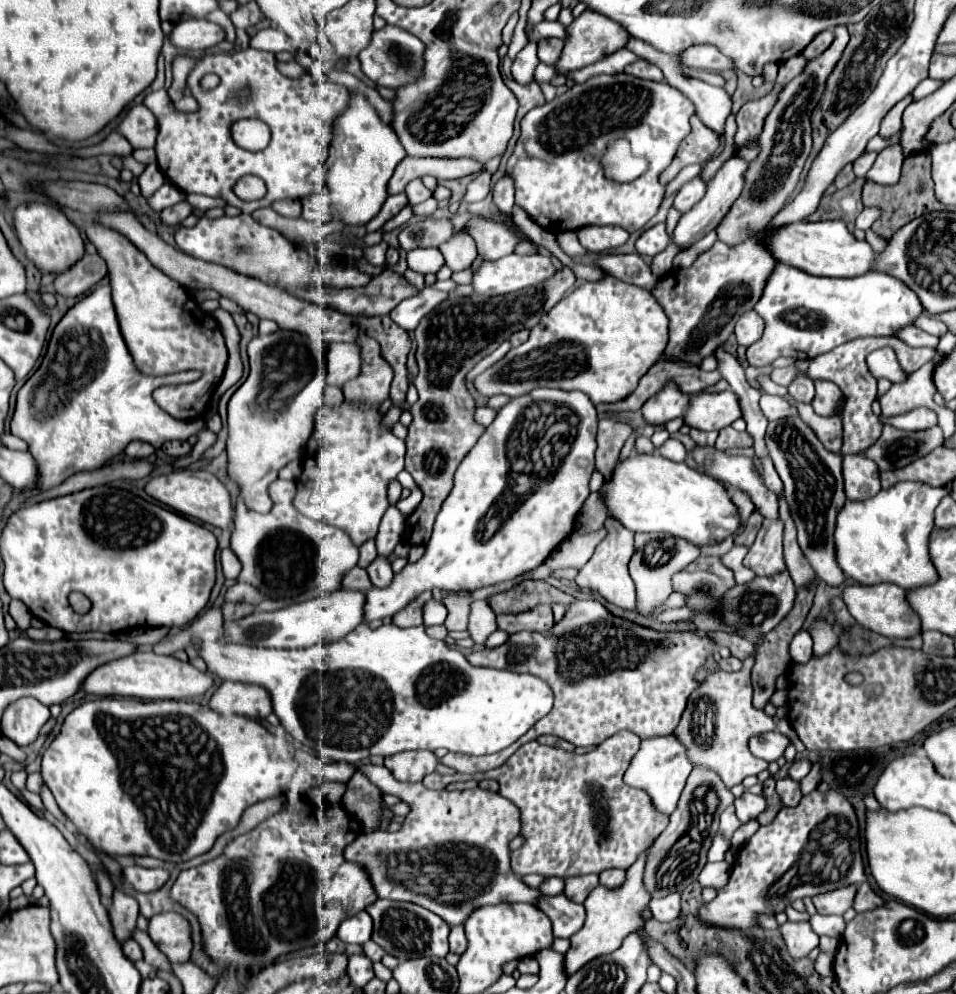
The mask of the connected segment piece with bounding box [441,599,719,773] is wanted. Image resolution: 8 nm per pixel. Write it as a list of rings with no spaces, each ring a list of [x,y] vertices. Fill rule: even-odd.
[[[595,599],[575,601],[569,605],[565,619],[555,623],[549,633],[519,631],[501,647],[477,649],[467,655],[467,661],[475,667],[531,673],[543,679],[555,695],[551,713],[505,751],[485,757],[447,753],[441,763],[459,773],[495,769],[523,743],[535,741],[539,735],[555,735],[575,747],[599,745],[617,731],[631,731],[641,739],[671,735],[687,707],[689,695],[701,685],[697,671],[715,651],[719,647],[707,631],[657,631],[615,617]]]

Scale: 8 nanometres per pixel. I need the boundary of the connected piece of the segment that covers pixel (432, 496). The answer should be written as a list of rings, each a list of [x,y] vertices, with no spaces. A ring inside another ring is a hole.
[[[561,267],[555,275],[547,279],[547,283],[537,283],[537,287],[527,287],[509,295],[469,295],[467,299],[449,297],[417,325],[415,357],[419,365],[419,375],[415,377],[415,387],[419,391],[419,401],[411,407],[413,423],[409,425],[409,435],[405,439],[405,469],[423,491],[423,501],[407,517],[407,531],[411,535],[405,535],[405,543],[425,545],[429,541],[435,515],[453,487],[453,475],[459,463],[485,431],[485,427],[475,421],[477,401],[467,389],[465,381],[469,369],[473,369],[473,365],[481,361],[487,353],[495,351],[505,339],[509,339],[511,333],[537,325],[541,317],[553,305],[557,305],[557,301],[573,285],[575,275],[571,273],[571,269]]]

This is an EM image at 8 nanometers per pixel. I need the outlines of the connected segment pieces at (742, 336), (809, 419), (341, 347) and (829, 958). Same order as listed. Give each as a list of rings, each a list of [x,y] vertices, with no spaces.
[[[747,311],[745,315],[739,317],[737,325],[735,325],[735,337],[737,337],[737,343],[743,345],[743,347],[749,347],[751,343],[755,343],[757,339],[761,339],[763,335],[763,319],[755,313],[755,311]]]
[[[789,395],[787,399],[797,405],[799,409],[799,417],[805,419],[805,423],[813,429],[813,433],[817,435],[817,439],[833,453],[841,451],[841,419],[833,419],[833,417],[821,417],[813,411],[811,405],[803,405],[803,403],[795,403]]]
[[[327,343],[327,347],[327,383],[343,389],[349,379],[355,379],[361,373],[361,347],[357,343]]]
[[[819,953],[819,957],[817,957],[817,961],[815,961],[815,971],[821,975],[821,977],[825,977],[825,975],[829,975],[829,977],[834,976],[834,957],[832,955],[827,955],[826,953]]]

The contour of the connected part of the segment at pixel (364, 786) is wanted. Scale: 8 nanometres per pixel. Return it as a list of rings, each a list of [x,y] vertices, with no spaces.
[[[359,771],[347,783],[343,805],[355,815],[365,831],[377,831],[377,807],[381,807],[381,791],[369,783]]]

